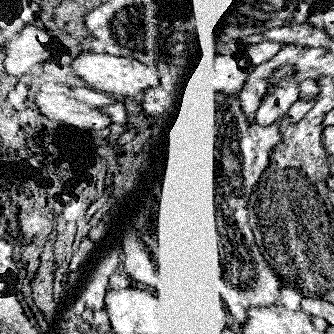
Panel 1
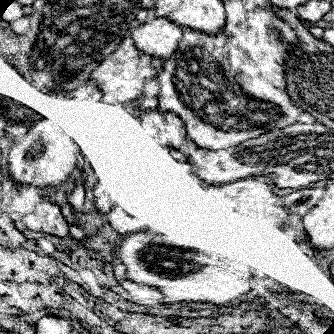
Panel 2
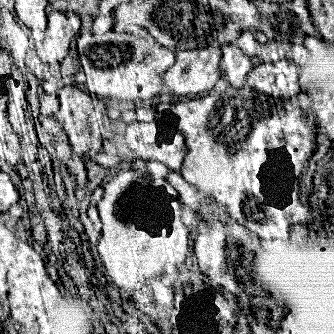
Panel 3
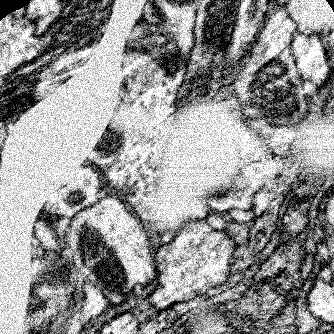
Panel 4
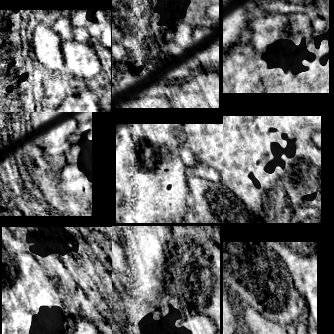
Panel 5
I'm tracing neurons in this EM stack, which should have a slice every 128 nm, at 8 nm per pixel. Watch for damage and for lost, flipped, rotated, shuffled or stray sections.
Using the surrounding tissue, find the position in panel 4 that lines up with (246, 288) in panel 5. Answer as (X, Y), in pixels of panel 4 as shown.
(228, 32)

